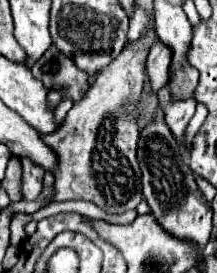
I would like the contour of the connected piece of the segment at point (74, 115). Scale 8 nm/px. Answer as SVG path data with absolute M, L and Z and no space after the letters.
M148 30L138 40L130 42L118 60L114 60L110 66L106 66L92 88L86 92L86 96L72 106L72 110L66 114L60 128L52 134L42 134L42 140L58 154L58 168L54 172L54 196L52 202L66 202L66 200L94 200L106 202L108 212L124 212L134 210L138 202L142 200L142 186L140 186L140 168L136 162L136 146L138 146L138 100L144 88L144 70L146 70L146 58L148 52L158 40L154 30Z

